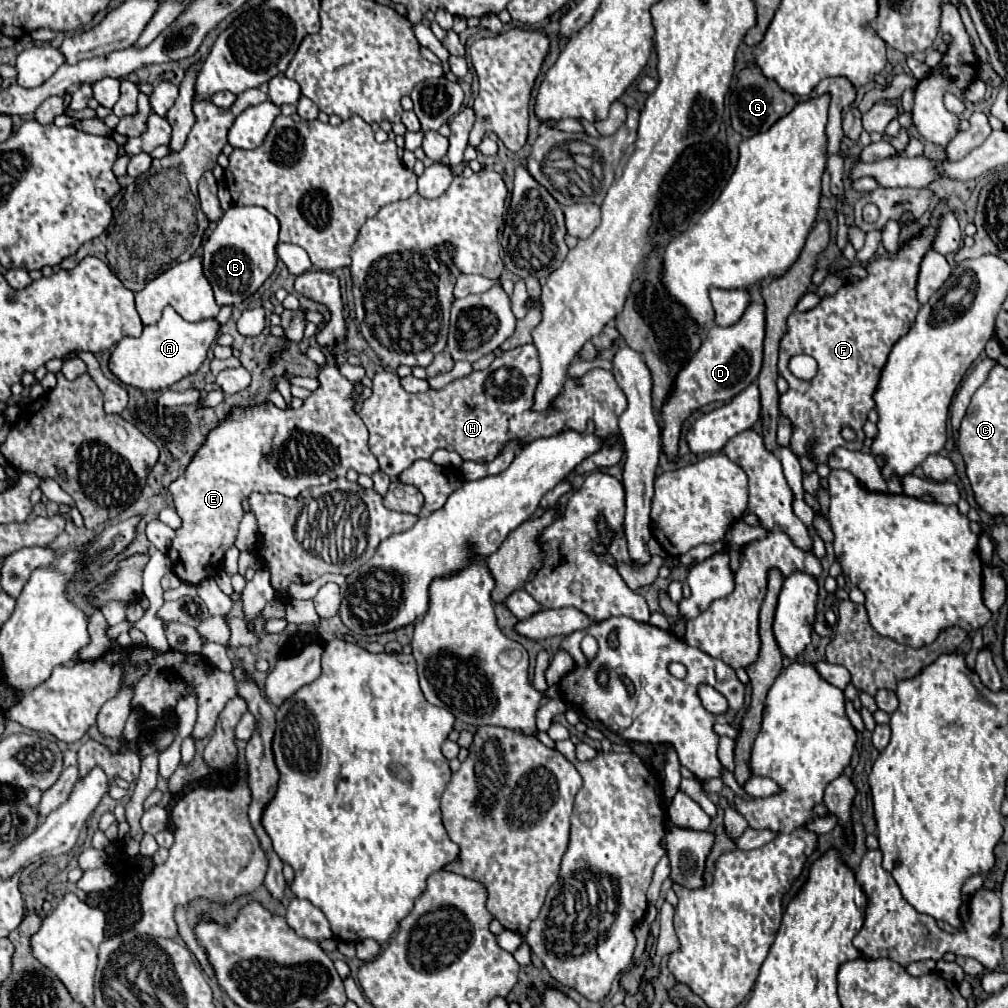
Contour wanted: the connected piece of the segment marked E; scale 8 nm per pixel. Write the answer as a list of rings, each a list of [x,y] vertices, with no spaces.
[[[335,365],[323,367],[319,373],[319,381],[321,381],[321,387],[313,391],[309,399],[305,399],[301,409],[281,411],[273,403],[261,403],[261,405],[255,405],[253,409],[239,409],[239,407],[233,409],[231,417],[207,435],[203,449],[187,467],[183,477],[171,483],[169,491],[175,497],[175,509],[183,525],[181,529],[175,531],[177,537],[173,539],[173,545],[169,549],[169,559],[173,561],[175,573],[181,581],[197,585],[207,577],[215,577],[223,569],[223,555],[233,545],[237,527],[243,517],[243,501],[253,491],[297,497],[301,491],[309,487],[327,485],[337,477],[345,477],[349,469],[355,469],[357,473],[365,473],[365,475],[373,475],[375,471],[379,471],[379,463],[367,445],[367,437],[369,437],[367,427],[355,411],[355,399],[353,399],[355,383],[345,379]]]

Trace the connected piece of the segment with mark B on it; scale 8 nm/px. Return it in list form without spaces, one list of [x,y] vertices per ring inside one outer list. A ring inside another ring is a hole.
[[[237,207],[225,211],[215,231],[203,247],[203,269],[219,305],[239,305],[247,301],[273,273],[277,255],[279,221],[263,207]]]

